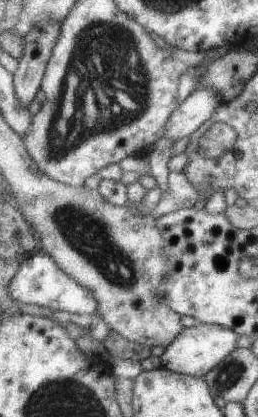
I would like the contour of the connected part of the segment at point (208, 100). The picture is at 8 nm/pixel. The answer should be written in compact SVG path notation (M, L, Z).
M197 87L189 93L177 109L169 115L167 123L163 125L163 137L175 142L182 137L188 137L203 121L211 117L211 113L221 105L221 97L213 89Z

